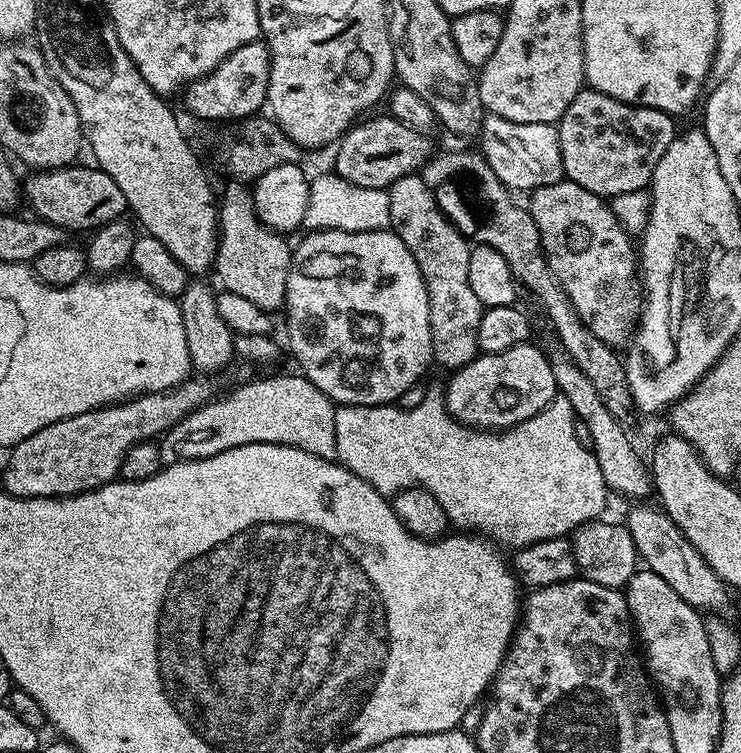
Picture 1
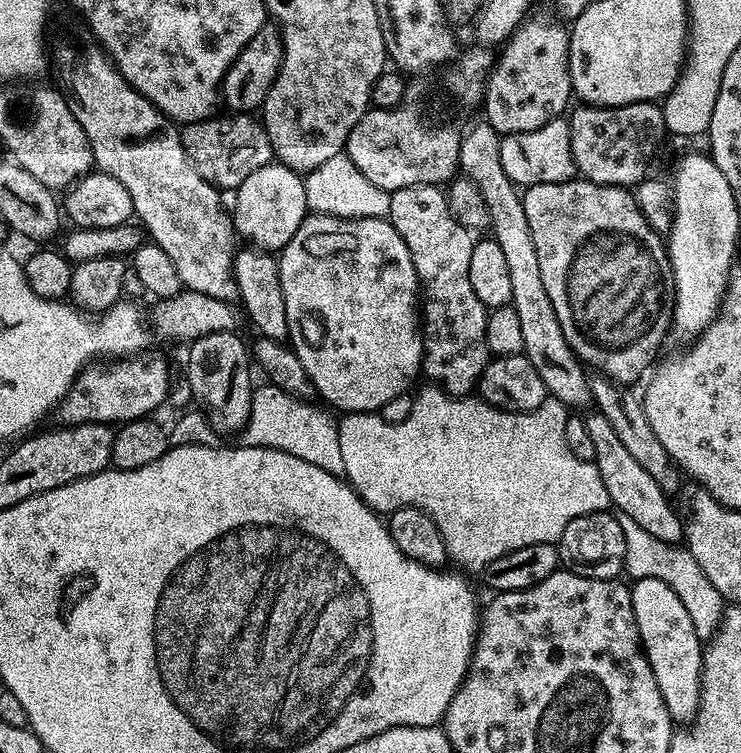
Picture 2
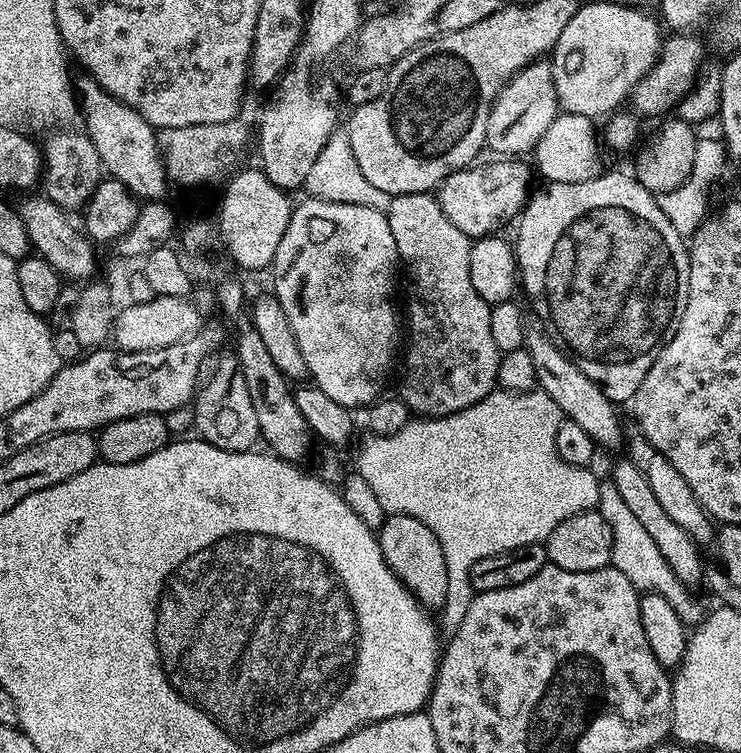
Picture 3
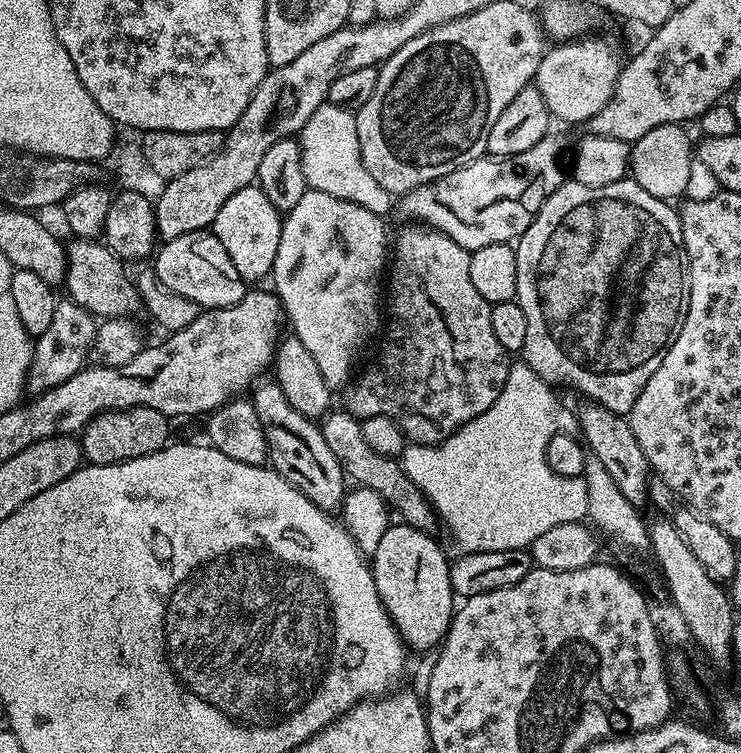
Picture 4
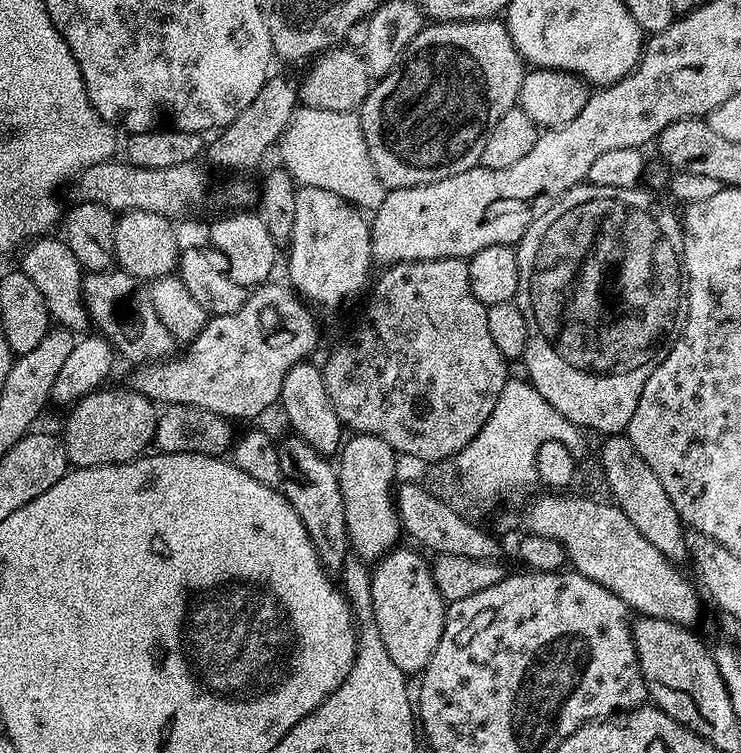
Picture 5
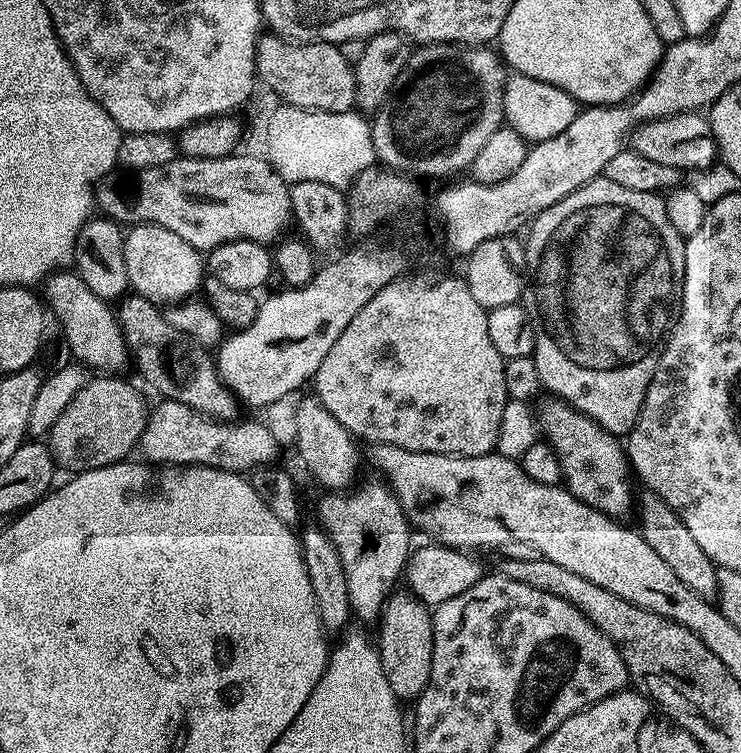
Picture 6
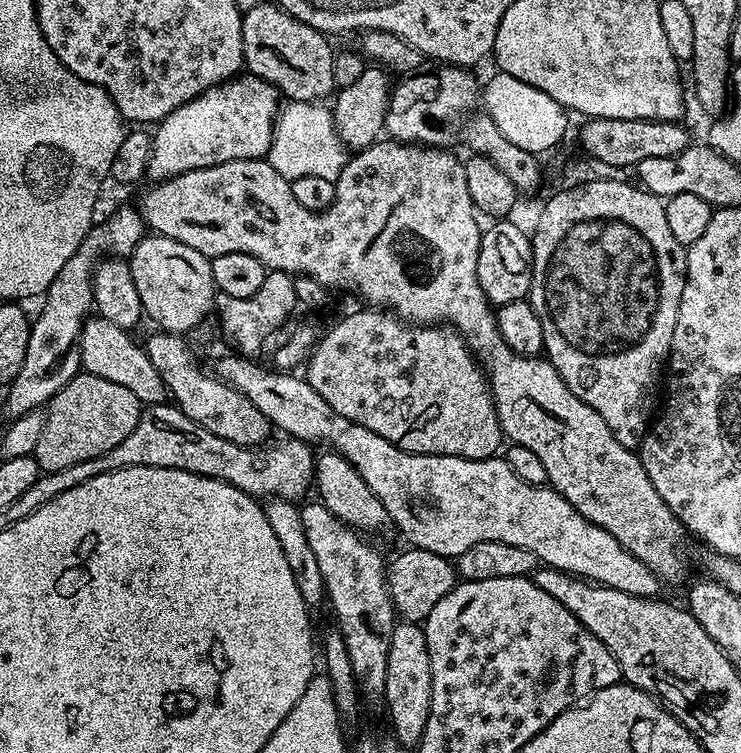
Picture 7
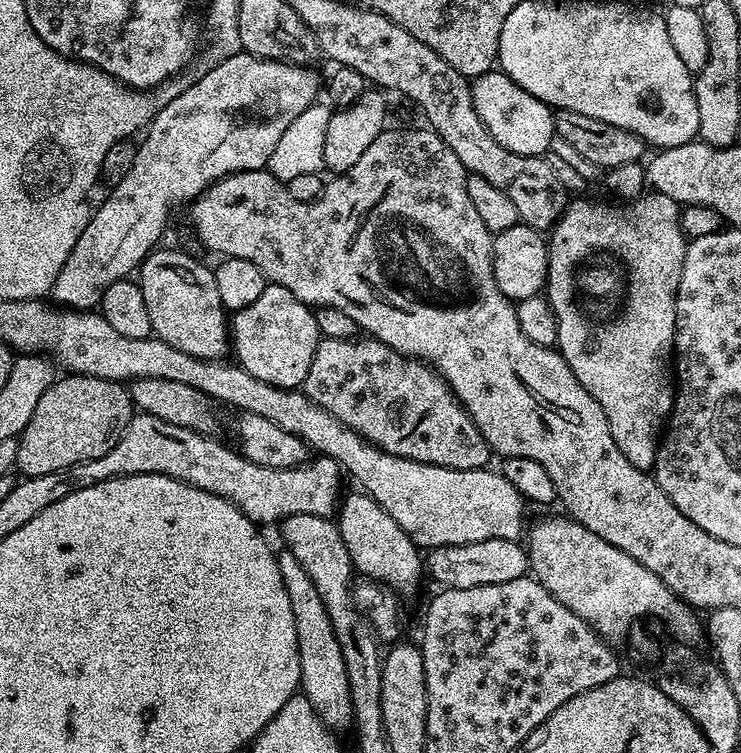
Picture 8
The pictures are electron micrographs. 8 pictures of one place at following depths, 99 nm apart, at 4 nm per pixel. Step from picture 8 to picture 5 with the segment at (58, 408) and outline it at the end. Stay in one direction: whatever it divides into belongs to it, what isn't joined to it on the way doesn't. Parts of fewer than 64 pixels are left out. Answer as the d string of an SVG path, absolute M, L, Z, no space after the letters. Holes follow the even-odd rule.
M101 386L71 405L72 413L64 424L64 432L62 431L69 465L93 468L107 464L125 464L140 459L153 447L156 439L157 405L130 386L108 387Z

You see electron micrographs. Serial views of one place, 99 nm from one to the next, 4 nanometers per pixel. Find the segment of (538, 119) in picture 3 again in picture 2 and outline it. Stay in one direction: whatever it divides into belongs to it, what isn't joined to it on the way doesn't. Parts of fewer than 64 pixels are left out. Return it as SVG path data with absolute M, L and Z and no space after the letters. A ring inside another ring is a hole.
M532 14L524 19L499 49L500 61L487 73L483 119L501 137L538 130L569 111L568 99L574 96L568 69L569 29L563 19L552 16Z

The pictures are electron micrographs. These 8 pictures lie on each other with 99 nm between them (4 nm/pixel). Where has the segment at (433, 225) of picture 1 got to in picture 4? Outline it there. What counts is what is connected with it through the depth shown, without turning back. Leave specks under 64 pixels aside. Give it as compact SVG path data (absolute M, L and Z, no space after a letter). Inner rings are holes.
M408 226L408 229L401 234L400 241L397 244L395 241L394 255L390 260L390 271L386 276L388 341L385 342L384 349L377 354L376 361L369 368L362 369L363 367L361 367L355 373L351 383L343 389L343 407L350 415L360 420L375 416L389 416L404 431L405 437L409 441L422 444L441 444L450 434L454 434L466 422L470 422L470 418L478 418L478 414L482 414L486 410L490 410L490 406L494 406L494 398L498 398L498 394L502 394L502 386L506 386L506 374L510 371L510 364L508 364L510 354L499 344L498 337L495 336L491 326L490 310L492 305L486 302L486 298L482 298L482 294L478 294L474 282L470 282L471 257L472 253L468 249L458 246L458 242L454 242L454 238L446 238L446 234L442 234L437 228Z

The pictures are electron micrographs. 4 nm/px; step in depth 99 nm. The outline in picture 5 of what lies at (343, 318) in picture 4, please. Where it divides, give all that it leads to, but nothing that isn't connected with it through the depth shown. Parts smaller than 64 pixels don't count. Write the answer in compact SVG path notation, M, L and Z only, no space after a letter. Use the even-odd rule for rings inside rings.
M300 186L296 189L296 197L294 230L286 245L287 283L309 305L317 309L336 308L355 292L363 293L369 283L368 271L374 268L372 229L361 209L338 198L338 194L330 194L330 190L318 190L318 186Z

